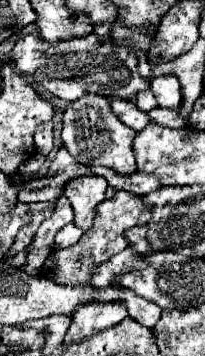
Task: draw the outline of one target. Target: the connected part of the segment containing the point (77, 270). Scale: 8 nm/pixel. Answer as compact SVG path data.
M129 195L129 197L113 197L105 199L95 207L95 219L93 227L85 231L73 247L67 249L55 249L45 265L43 265L43 275L59 285L83 285L89 277L95 265L111 259L115 253L123 251L127 247L127 237L125 231L135 227L135 225L147 225L151 219L151 207L143 205L141 195Z

